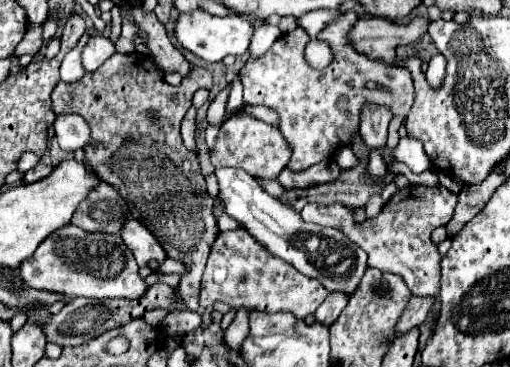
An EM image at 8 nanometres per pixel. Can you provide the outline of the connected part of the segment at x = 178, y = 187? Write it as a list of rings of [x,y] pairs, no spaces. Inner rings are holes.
[[[115,53],[97,71],[85,73],[77,83],[59,83],[51,101],[55,115],[77,113],[89,123],[93,137],[93,145],[85,149],[89,165],[101,181],[113,185],[121,193],[131,217],[141,221],[161,241],[167,257],[191,269],[179,283],[189,311],[199,309],[201,275],[211,245],[219,235],[219,227],[213,215],[213,199],[207,195],[205,179],[199,171],[197,155],[183,145],[179,125],[191,107],[193,93],[211,87],[211,73],[203,67],[193,67],[193,73],[189,73],[179,87],[171,87],[149,57]],[[147,113],[155,113],[159,119],[155,121]]]

